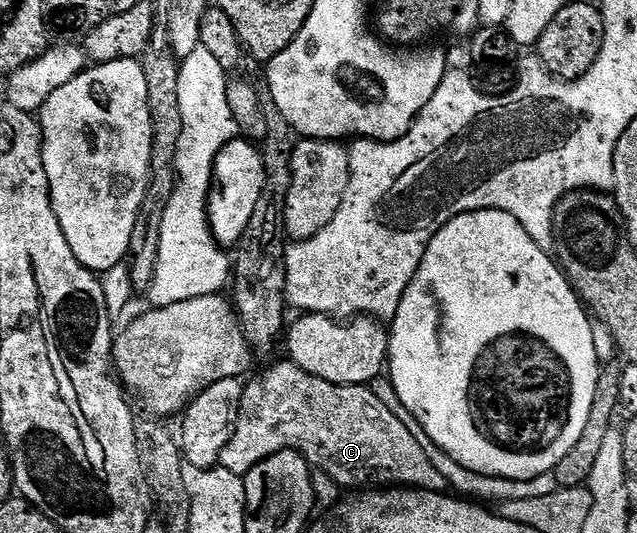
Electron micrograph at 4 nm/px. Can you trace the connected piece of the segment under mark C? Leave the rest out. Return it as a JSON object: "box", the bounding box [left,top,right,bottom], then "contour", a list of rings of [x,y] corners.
{"box":[218,362,447,492],"contour":[[[277,362],[267,365],[267,370],[259,378],[243,385],[234,431],[228,444],[224,444],[224,452],[220,452],[218,457],[221,469],[244,476],[256,464],[276,452],[297,450],[315,471],[331,478],[339,488],[366,488],[374,483],[439,492],[447,489],[446,478],[440,476],[432,460],[428,460],[424,448],[420,448],[420,440],[416,440],[416,436],[412,436],[412,432],[404,428],[404,423],[370,391],[369,386],[328,384],[328,380],[320,380],[320,376],[304,372],[304,368],[300,368],[295,362]]]}

